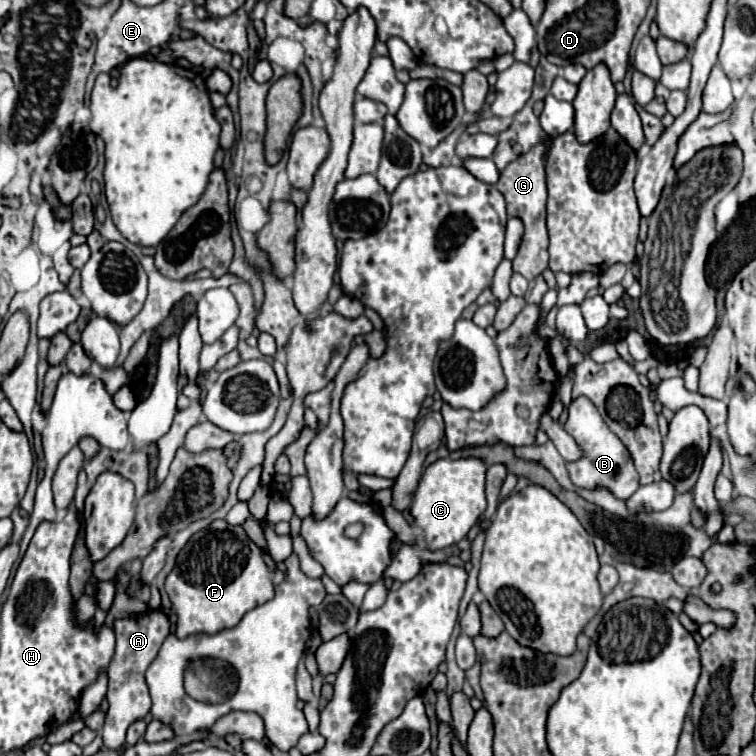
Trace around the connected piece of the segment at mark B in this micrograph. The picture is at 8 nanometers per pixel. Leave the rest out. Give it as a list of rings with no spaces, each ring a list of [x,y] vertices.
[[[583,395],[573,399],[569,405],[569,419],[563,427],[583,451],[581,459],[567,463],[567,471],[577,489],[601,487],[601,489],[609,489],[617,499],[629,499],[637,491],[639,475],[633,465],[631,453],[621,443],[621,439],[607,427],[607,423],[599,415],[597,407],[591,403],[591,399],[587,399]]]

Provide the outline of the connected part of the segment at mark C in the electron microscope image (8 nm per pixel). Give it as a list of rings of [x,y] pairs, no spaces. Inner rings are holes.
[[[437,459],[431,463],[413,493],[411,515],[421,529],[421,541],[429,551],[439,551],[459,543],[477,523],[487,507],[485,501],[485,463],[481,459]]]

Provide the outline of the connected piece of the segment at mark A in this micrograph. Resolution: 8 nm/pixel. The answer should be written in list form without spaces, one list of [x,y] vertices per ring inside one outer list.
[[[147,611],[137,617],[129,619],[117,619],[113,625],[113,631],[117,635],[117,647],[115,657],[109,663],[109,691],[107,691],[107,719],[101,729],[103,735],[103,747],[105,749],[119,749],[125,745],[125,731],[127,727],[137,721],[145,719],[145,715],[151,709],[151,697],[145,683],[145,671],[151,665],[151,661],[157,657],[165,637],[169,635],[169,619],[161,611]]]

